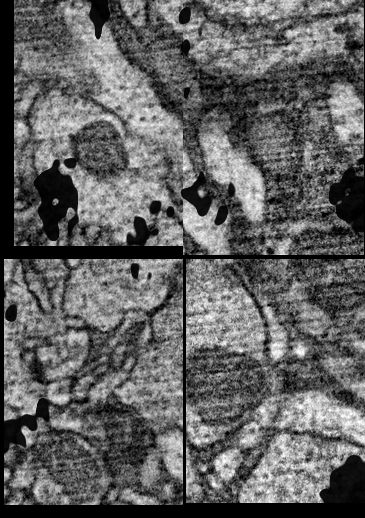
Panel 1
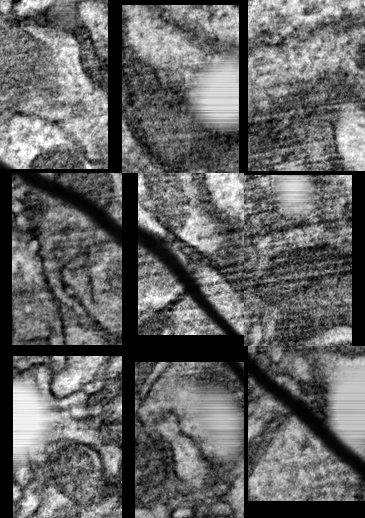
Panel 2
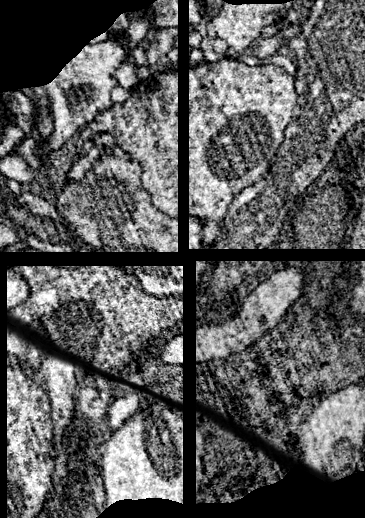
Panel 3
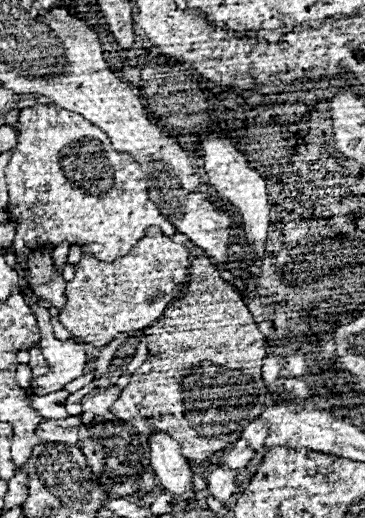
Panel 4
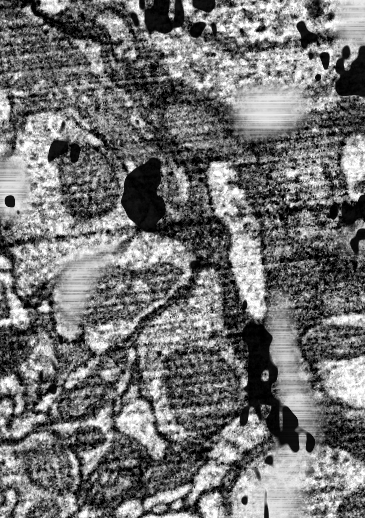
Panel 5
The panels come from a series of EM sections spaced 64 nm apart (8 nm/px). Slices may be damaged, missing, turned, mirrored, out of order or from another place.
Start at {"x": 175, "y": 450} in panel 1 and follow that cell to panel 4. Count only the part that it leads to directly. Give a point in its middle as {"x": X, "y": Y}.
{"x": 175, "y": 473}

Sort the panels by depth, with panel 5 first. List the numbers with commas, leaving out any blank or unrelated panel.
5, 3, 2, 4, 1

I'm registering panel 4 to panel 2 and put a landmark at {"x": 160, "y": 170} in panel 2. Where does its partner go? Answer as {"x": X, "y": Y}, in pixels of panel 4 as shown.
{"x": 178, "y": 151}

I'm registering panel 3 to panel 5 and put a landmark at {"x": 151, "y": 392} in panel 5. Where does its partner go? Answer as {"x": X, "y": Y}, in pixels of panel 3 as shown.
{"x": 43, "y": 291}

